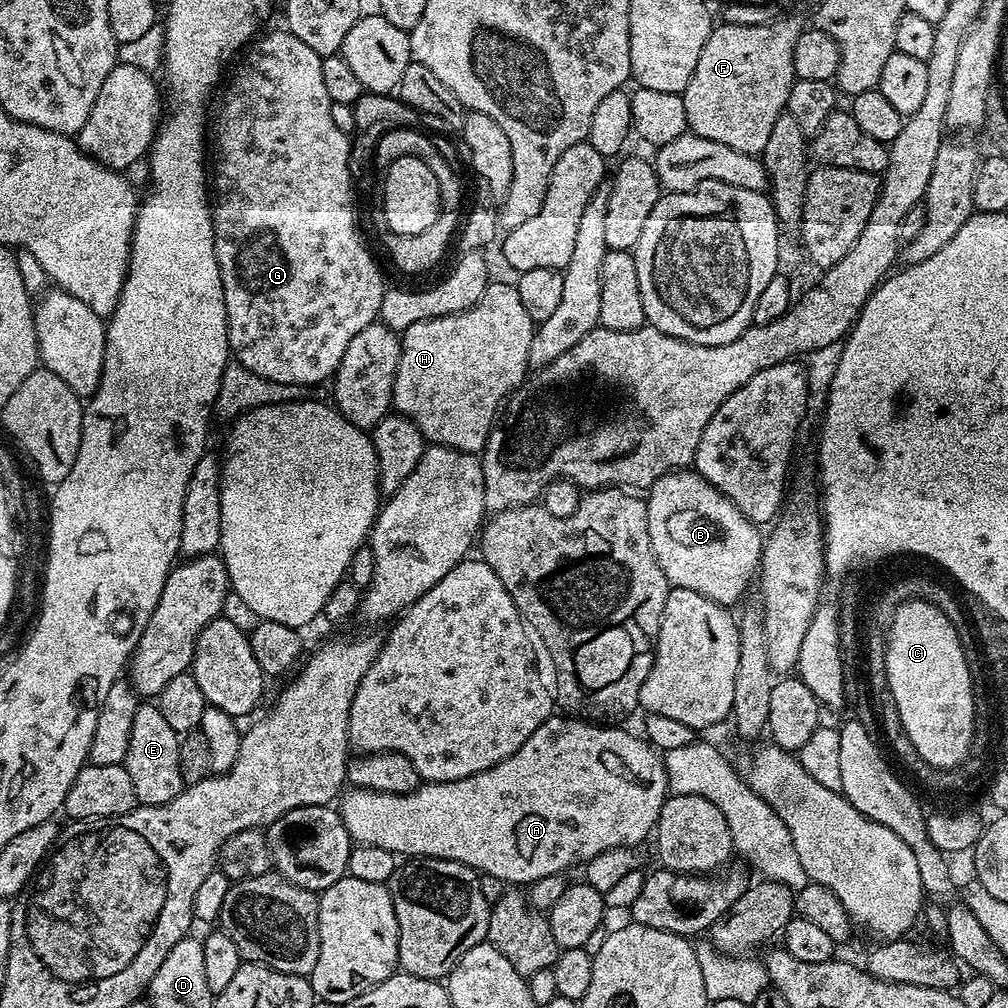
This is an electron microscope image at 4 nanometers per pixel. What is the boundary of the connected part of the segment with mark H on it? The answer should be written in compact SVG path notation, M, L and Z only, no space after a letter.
M489 283L476 305L464 312L414 322L414 326L400 336L400 361L394 378L392 408L416 423L416 428L429 445L456 448L459 452L483 453L502 405L525 383L524 372L529 371L528 355L533 331L530 314L526 314L522 298L518 298L518 290L511 283Z

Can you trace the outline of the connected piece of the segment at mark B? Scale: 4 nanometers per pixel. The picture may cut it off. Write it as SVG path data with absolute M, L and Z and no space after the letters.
M673 470L667 472L662 478L655 480L651 488L647 489L646 499L648 502L648 529L650 530L650 542L652 543L654 554L658 558L658 566L666 574L669 585L673 588L694 590L694 594L702 594L714 602L718 602L725 606L732 606L732 603L747 590L748 583L750 583L751 580L753 583L753 581L757 579L760 566L760 554L762 551L761 529L740 513L738 506L730 497L723 496L706 477L700 475L700 473L695 470Z

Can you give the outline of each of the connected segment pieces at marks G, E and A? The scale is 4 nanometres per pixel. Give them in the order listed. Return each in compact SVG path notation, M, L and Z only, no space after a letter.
M266 32L247 49L248 57L240 65L235 65L236 77L229 82L228 89L224 92L224 101L216 112L216 121L213 124L211 121L210 124L211 135L212 132L216 135L216 168L220 171L220 177L217 180L215 177L214 180L215 191L216 188L220 191L221 200L221 204L217 203L214 208L214 223L221 233L229 231L229 238L240 244L240 249L236 252L236 268L240 271L245 292L245 296L229 295L226 302L228 347L235 363L262 378L279 384L311 386L322 383L324 379L325 383L335 376L336 368L342 362L342 354L346 354L346 346L350 346L350 338L366 330L366 326L377 323L386 283L384 284L384 276L380 273L371 250L364 245L360 228L356 225L356 192L352 189L352 141L349 136L342 134L342 130L338 130L334 117L330 115L333 103L330 94L326 94L326 81L322 78L322 58L314 54L306 42L294 38L292 32Z
M152 702L137 703L134 723L130 726L130 746L123 763L126 774L130 774L130 782L134 782L137 805L162 806L162 802L178 798L180 791L185 788L178 762L180 737L181 733L175 732L166 723L166 718L162 718L159 706Z
M553 714L548 717L546 722L542 722L542 726L538 726L538 730L534 730L534 734L530 734L530 738L526 738L526 742L522 742L522 746L518 746L518 750L514 754L510 754L510 758L490 766L490 770L482 770L470 778L462 778L454 782L438 782L437 784L424 782L413 792L403 794L375 792L369 788L356 786L351 789L353 792L345 791L343 793L338 804L338 811L341 818L344 819L346 830L351 834L357 845L369 844L372 847L381 847L383 850L395 853L400 858L453 860L466 865L468 868L476 869L477 873L494 875L494 877L504 880L505 885L522 886L518 884L525 884L525 886L531 886L537 880L547 876L567 873L568 868L574 867L575 864L583 866L598 854L602 854L611 848L636 846L639 840L644 840L647 836L649 839L650 833L656 827L658 814L669 795L668 779L664 773L663 759L658 755L657 749L653 748L647 740L639 735L636 736L623 732L620 726L601 726L596 722L569 718L564 714Z

